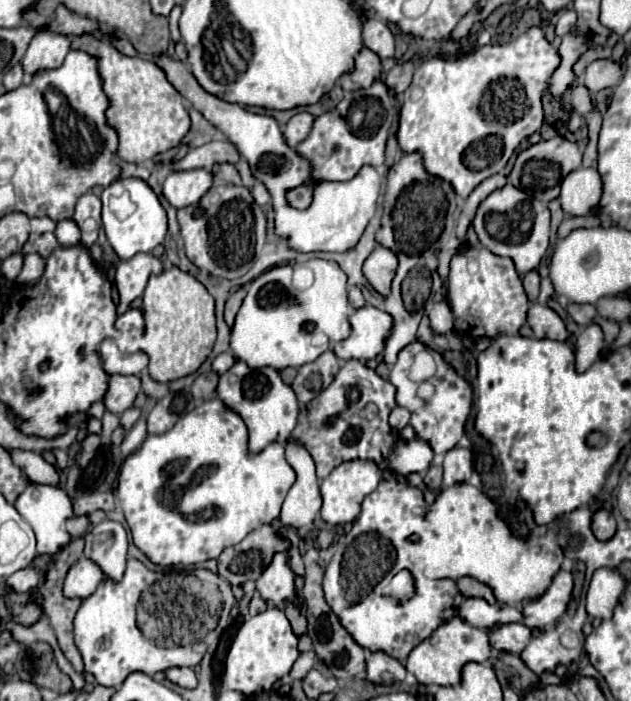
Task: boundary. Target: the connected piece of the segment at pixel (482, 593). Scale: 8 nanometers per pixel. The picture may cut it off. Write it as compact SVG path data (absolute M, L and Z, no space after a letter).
M473 577L457 579L457 587L459 587L459 591L461 591L465 597L483 597L483 599L487 599L491 605L497 603L491 587L487 587L485 583L479 583L479 581L473 579Z

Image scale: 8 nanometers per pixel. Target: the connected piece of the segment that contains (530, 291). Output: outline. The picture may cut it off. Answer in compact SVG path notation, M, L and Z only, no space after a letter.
M529 271L523 277L523 287L525 287L529 299L537 299L537 295L539 295L539 273L537 271Z

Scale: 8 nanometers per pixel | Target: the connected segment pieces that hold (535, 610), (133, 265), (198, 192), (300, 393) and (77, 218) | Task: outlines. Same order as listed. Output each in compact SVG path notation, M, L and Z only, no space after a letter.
M561 569L547 591L535 599L529 599L523 603L523 623L531 629L543 629L551 623L555 623L567 609L567 603L571 599L573 589L573 575L565 569Z
M139 253L115 265L115 287L119 289L119 295L121 295L121 303L117 307L119 315L123 315L129 309L129 303L135 297L143 295L149 275L161 273L161 269L163 269L161 261L151 253Z
M207 169L173 171L163 183L163 195L175 209L197 203L213 185L213 173Z
M325 351L315 361L301 365L291 385L299 403L305 405L311 399L315 399L315 395L319 395L319 391L323 391L331 383L331 379L335 379L337 371L339 371L339 359L335 357L333 351Z
M85 193L79 197L73 221L81 229L81 243L91 247L97 241L97 233L101 229L101 199L93 193Z

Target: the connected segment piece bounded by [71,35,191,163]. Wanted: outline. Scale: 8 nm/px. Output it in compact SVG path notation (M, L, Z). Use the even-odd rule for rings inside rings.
M99 35L73 37L71 45L81 45L83 51L99 57L103 89L111 99L107 119L119 133L117 153L121 159L129 163L145 163L151 161L155 155L165 153L181 143L181 139L191 129L191 119L187 109L183 107L183 97L167 81L165 71L155 61L149 61L139 55L127 57Z

